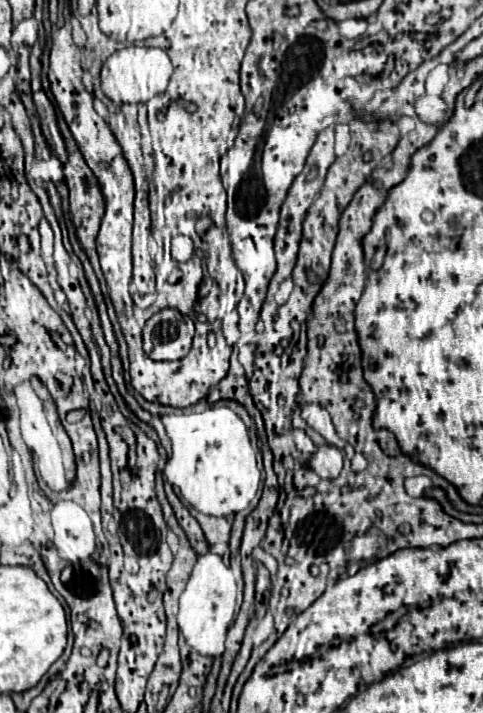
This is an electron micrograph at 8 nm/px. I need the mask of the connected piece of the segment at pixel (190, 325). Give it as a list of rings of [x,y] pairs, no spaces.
[[[174,308],[156,312],[144,326],[144,352],[152,360],[180,360],[192,348],[194,322]]]

